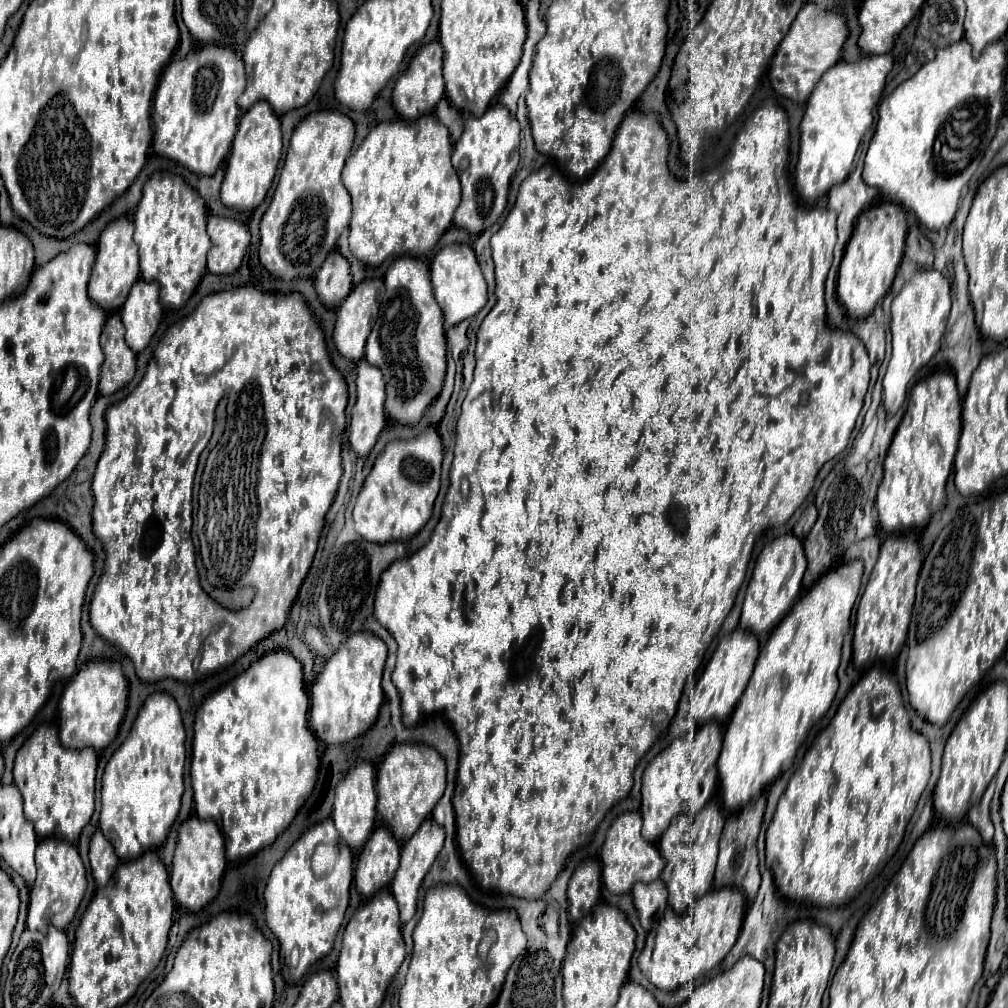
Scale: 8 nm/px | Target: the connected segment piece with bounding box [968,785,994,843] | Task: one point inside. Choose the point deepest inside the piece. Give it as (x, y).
(979, 815)

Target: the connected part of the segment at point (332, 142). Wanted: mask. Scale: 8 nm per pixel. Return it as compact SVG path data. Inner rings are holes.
M338 111L304 117L292 133L286 161L270 207L260 221L260 263L284 281L314 277L352 215L350 195L342 185L342 167L352 153L354 123Z

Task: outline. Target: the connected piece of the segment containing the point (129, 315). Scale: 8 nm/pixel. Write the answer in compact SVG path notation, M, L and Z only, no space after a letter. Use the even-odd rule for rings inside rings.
M138 279L132 285L130 295L120 311L126 327L128 345L134 353L140 353L158 329L162 317L162 305L158 301L158 293L160 285L156 285L156 281Z

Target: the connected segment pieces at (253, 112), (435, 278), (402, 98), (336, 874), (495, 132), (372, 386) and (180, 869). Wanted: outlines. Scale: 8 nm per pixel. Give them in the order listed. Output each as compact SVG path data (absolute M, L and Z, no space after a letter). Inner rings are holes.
M258 101L252 105L238 123L238 133L234 137L232 153L228 157L224 183L222 183L222 203L234 207L238 211L252 211L256 209L266 191L272 185L272 179L278 169L278 161L282 155L282 133L280 133L280 119L268 105L268 101Z
M450 243L446 247L442 247L436 257L432 259L430 265L430 273L432 273L432 289L434 289L434 297L444 313L444 323L446 327L454 327L460 321L476 315L484 303L486 303L486 281L480 273L480 267L476 263L474 251L470 245L466 243Z
M430 41L424 45L408 63L406 71L398 77L394 91L392 91L392 103L400 117L404 119L416 119L424 113L434 111L436 103L444 97L444 75L442 75L442 63L444 63L444 49L438 41Z
M326 819L310 827L306 833L302 833L300 839L274 865L264 891L266 923L280 941L280 953L284 965L288 965L294 947L300 951L298 965L288 969L288 983L296 983L304 975L308 965L322 959L332 949L336 933L344 921L344 911L348 907L350 883L352 883L352 851L348 849L348 845L344 845L344 841L340 841L340 835L336 833L332 819ZM318 843L328 843L338 849L336 865L324 877L316 877L310 869L312 853Z
M490 105L482 117L468 115L460 141L454 145L452 165L462 179L462 201L454 213L454 225L478 235L504 213L510 179L518 167L520 127L504 105Z
M364 357L358 361L356 377L356 403L350 421L350 445L358 455L368 455L374 447L378 433L386 425L386 385L384 375L376 365L368 365Z
M198 817L186 819L178 829L178 841L170 875L170 885L176 903L186 911L200 911L208 901L216 897L224 867L226 867L224 837L216 821L202 821Z

